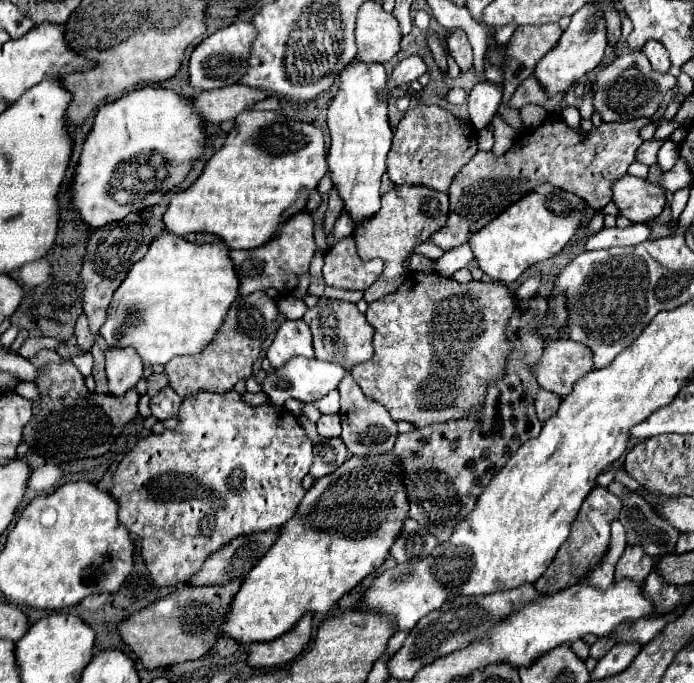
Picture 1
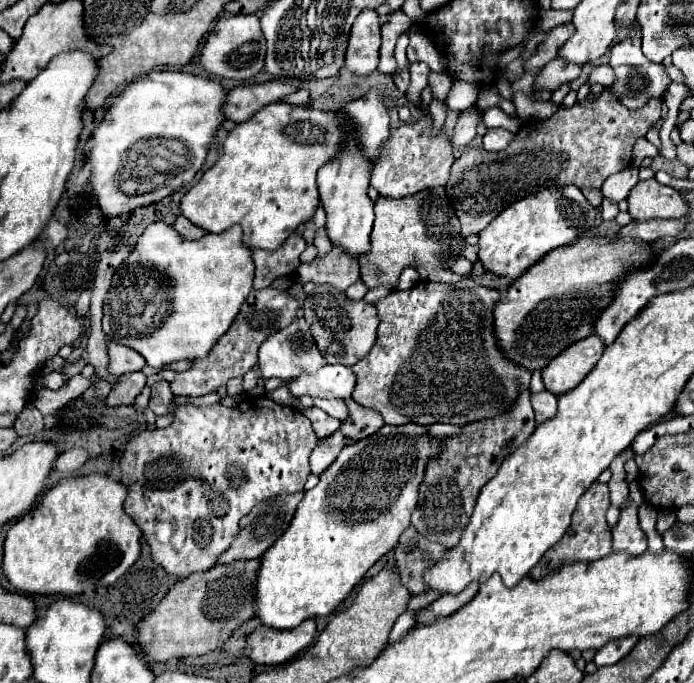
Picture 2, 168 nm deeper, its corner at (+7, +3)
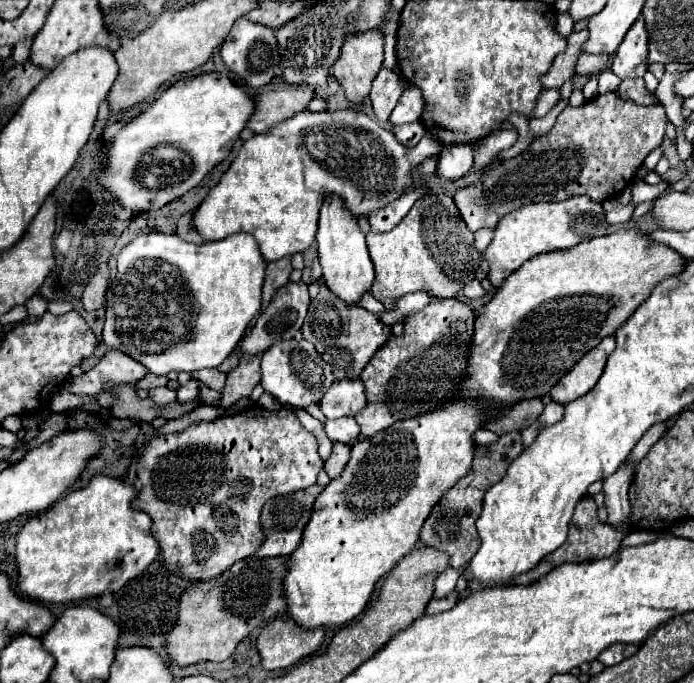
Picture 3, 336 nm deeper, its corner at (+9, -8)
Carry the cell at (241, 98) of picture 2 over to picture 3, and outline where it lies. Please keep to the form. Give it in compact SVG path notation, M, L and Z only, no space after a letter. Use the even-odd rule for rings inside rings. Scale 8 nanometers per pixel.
M289 86L283 90L273 90L257 96L255 114L247 122L247 128L251 128L255 134L269 132L273 124L277 126L281 120L287 120L295 116L297 112L307 110L307 104L315 98L313 90L303 86Z

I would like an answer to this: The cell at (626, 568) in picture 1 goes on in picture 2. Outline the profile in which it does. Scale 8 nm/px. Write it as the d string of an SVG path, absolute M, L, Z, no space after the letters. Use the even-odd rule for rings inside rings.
M633 501L621 509L619 523L613 527L613 553L629 553L633 557L647 551L647 537L639 527L637 505Z

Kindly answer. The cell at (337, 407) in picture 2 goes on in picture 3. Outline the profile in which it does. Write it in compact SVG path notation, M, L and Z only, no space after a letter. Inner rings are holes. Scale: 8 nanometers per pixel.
M339 418L339 420L327 420L325 432L333 442L353 444L359 440L359 424L355 418Z

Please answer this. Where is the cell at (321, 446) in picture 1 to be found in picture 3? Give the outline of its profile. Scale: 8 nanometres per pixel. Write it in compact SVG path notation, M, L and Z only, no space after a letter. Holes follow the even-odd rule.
M337 442L333 446L333 452L331 452L329 460L325 462L325 470L327 470L329 478L337 478L343 472L343 468L347 466L349 458L351 458L351 446Z

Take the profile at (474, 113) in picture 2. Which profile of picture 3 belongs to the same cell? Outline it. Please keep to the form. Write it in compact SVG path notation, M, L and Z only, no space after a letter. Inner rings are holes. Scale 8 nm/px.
M451 144L447 146L437 162L437 178L441 184L455 182L463 178L473 166L473 146Z

